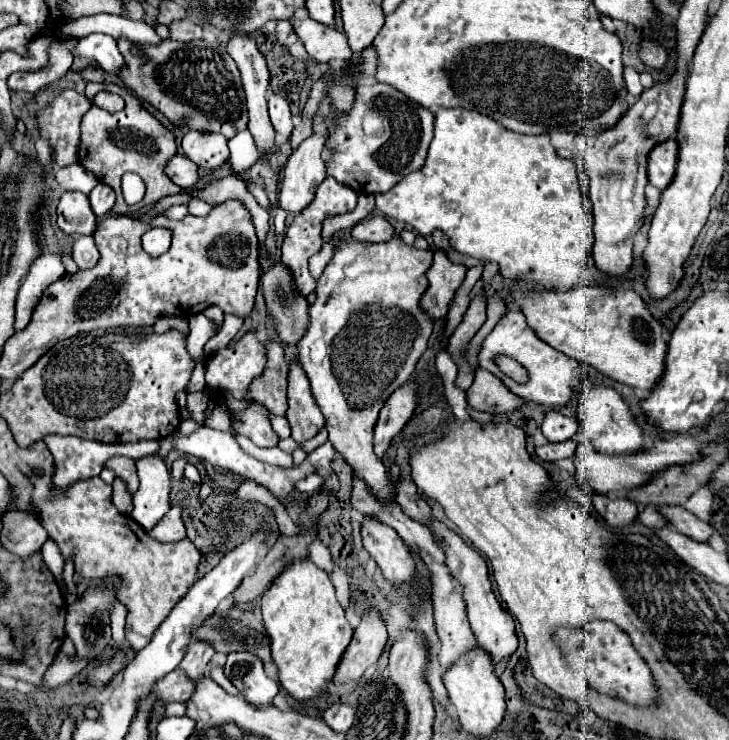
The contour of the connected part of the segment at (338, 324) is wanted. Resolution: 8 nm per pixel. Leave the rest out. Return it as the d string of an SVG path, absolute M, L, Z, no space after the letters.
M398 236L382 244L364 244L356 240L342 242L316 286L316 300L310 306L310 324L304 338L298 342L300 364L310 380L312 396L326 418L326 430L332 446L346 458L352 470L362 476L378 498L394 500L394 482L390 480L380 458L372 452L372 428L378 412L388 396L408 382L418 358L426 350L434 320L420 308L420 298L428 288L426 270L432 266L432 250L416 250L404 244Z

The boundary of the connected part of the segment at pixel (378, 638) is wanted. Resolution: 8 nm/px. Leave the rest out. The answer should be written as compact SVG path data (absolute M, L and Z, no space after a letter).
M368 608L362 614L362 622L354 630L354 638L338 664L334 684L340 684L348 678L360 680L364 670L370 668L380 658L386 646L386 638L388 638L386 624L380 612L374 608Z

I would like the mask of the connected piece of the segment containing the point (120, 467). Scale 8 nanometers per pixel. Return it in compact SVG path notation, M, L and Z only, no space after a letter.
M114 456L106 462L108 468L112 468L116 472L116 476L120 480L124 480L126 488L130 494L136 494L136 488L138 488L138 476L136 476L136 466L134 466L134 460L132 458L124 458L124 456Z

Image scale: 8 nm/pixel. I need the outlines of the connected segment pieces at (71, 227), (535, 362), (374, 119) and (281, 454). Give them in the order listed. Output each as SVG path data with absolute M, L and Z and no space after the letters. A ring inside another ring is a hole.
M64 192L58 202L58 226L66 234L92 234L96 216L82 192Z
M510 310L506 312L500 322L494 326L494 330L484 338L482 346L480 346L480 354L478 354L478 362L480 368L492 372L494 376L498 376L508 388L510 392L514 392L520 398L538 402L538 404L546 404L546 406L564 406L574 390L580 388L582 384L582 368L580 362L574 358L568 358L566 354L554 350L552 346L548 346L546 342L542 342L526 324L526 318L520 310ZM496 354L502 356L510 356L516 362L520 362L526 372L528 372L528 380L524 384L514 382L512 378L508 378L498 366L496 366Z
M374 82L372 86L360 84L352 112L344 120L326 120L326 126L332 134L326 146L334 150L326 162L328 174L356 192L378 194L388 192L404 176L424 166L434 130L434 114L408 100L396 88Z
M236 436L240 448L244 448L244 452L248 452L248 456L264 462L264 464L274 464L274 466L280 466L280 468L294 468L294 462L292 462L292 454L280 450L278 446L276 448L260 448L256 444L252 444L246 436Z

